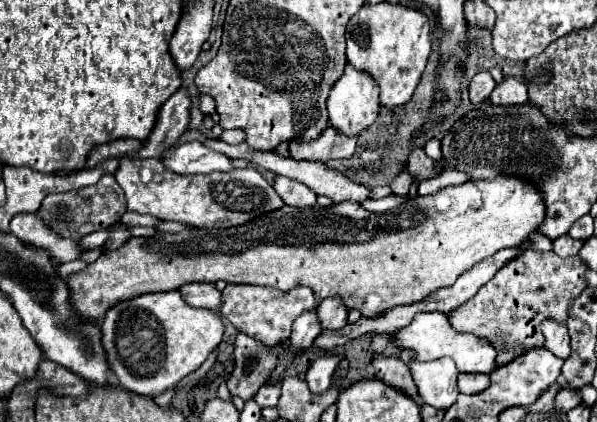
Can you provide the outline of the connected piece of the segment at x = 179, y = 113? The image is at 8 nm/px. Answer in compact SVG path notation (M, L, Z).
M178 89L160 109L156 117L156 125L146 141L146 145L134 155L136 159L146 159L146 157L160 157L162 149L174 145L180 135L188 129L188 119L190 119L190 97L184 89Z

